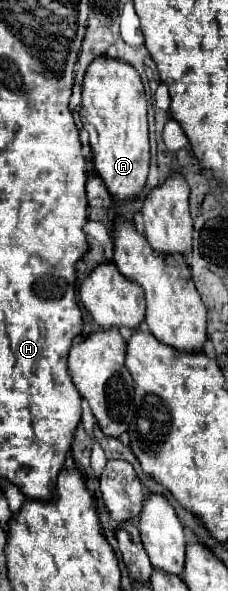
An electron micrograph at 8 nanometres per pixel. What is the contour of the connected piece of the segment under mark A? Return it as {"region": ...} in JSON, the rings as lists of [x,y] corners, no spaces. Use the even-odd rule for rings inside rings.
{"region":[[[95,58],[83,80],[81,124],[89,132],[95,172],[107,192],[117,202],[135,200],[149,174],[149,132],[147,132],[147,98],[137,72],[119,60]]]}

